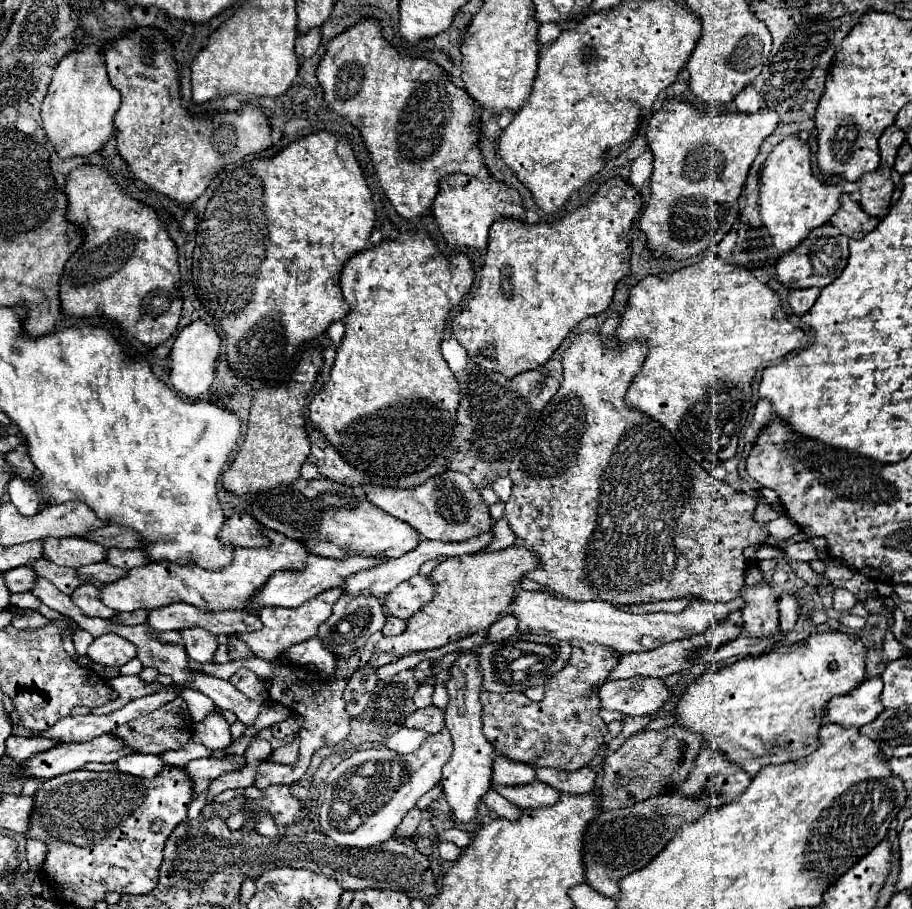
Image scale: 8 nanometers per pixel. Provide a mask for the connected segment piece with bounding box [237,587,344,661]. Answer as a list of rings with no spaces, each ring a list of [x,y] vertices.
[[[342,587],[338,589],[328,589],[320,595],[316,595],[314,599],[310,599],[308,603],[300,605],[300,607],[294,607],[294,609],[282,609],[282,607],[262,607],[260,609],[260,621],[264,623],[264,627],[260,631],[238,633],[238,637],[254,651],[256,657],[264,659],[264,661],[270,661],[270,659],[276,659],[276,655],[280,655],[282,649],[288,649],[296,643],[302,643],[306,639],[312,639],[316,633],[318,633],[318,627],[320,623],[324,623],[330,613],[332,613],[332,607],[334,603],[338,601],[338,597],[342,595]]]

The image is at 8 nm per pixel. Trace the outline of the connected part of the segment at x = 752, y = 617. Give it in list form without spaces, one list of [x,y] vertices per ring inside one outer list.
[[[762,579],[758,585],[742,587],[742,617],[750,637],[770,637],[778,631],[778,595]]]

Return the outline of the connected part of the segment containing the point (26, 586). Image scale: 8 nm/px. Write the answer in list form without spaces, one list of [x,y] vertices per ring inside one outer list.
[[[24,565],[24,567],[16,567],[12,571],[6,571],[4,579],[8,583],[8,589],[12,593],[18,593],[18,591],[30,591],[32,585],[36,585],[38,575],[32,565]]]

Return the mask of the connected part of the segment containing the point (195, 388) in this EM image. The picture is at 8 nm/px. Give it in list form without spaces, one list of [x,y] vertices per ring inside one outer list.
[[[196,319],[190,325],[186,325],[170,351],[172,367],[170,367],[170,383],[172,389],[184,397],[184,399],[200,399],[212,385],[214,379],[214,369],[216,369],[216,359],[220,357],[220,347],[222,347],[222,337],[218,331],[212,329],[212,325]]]

